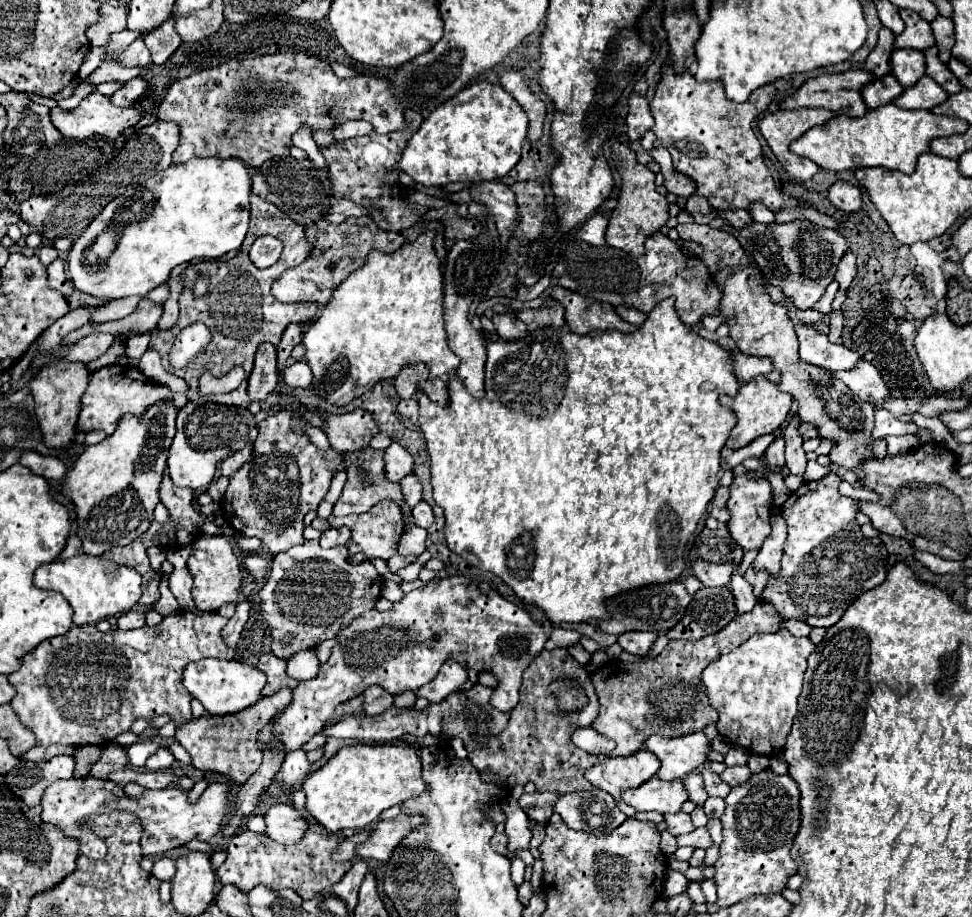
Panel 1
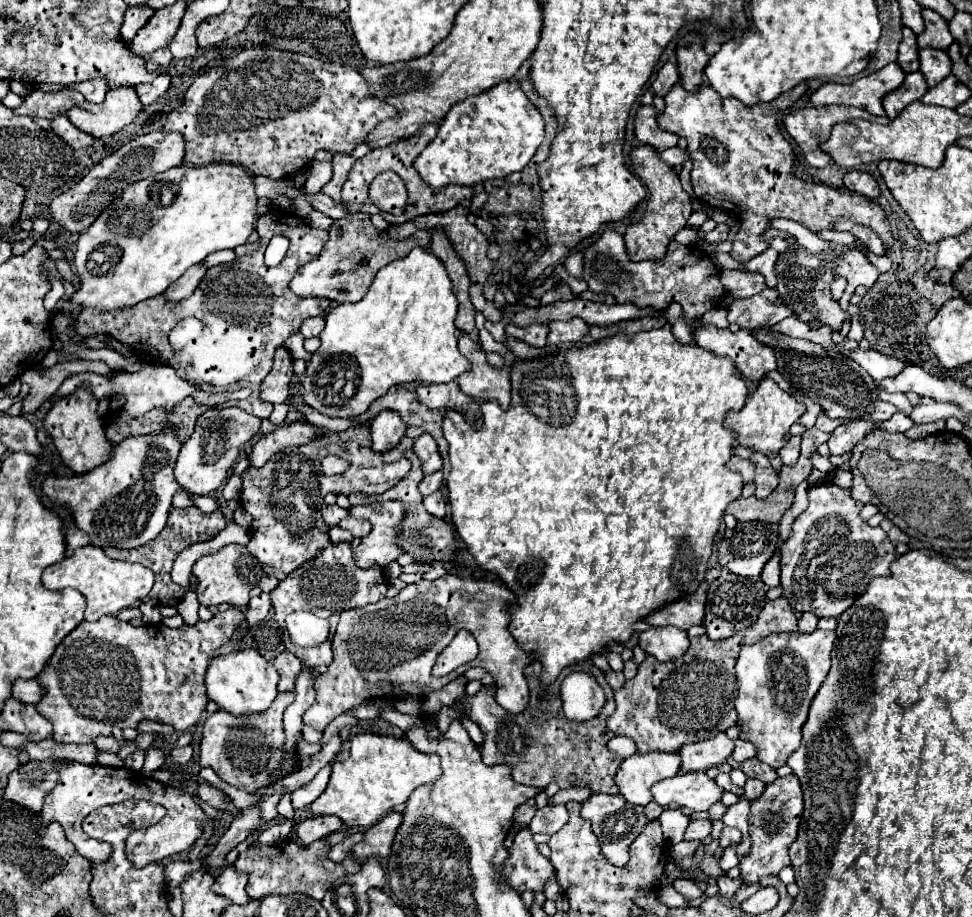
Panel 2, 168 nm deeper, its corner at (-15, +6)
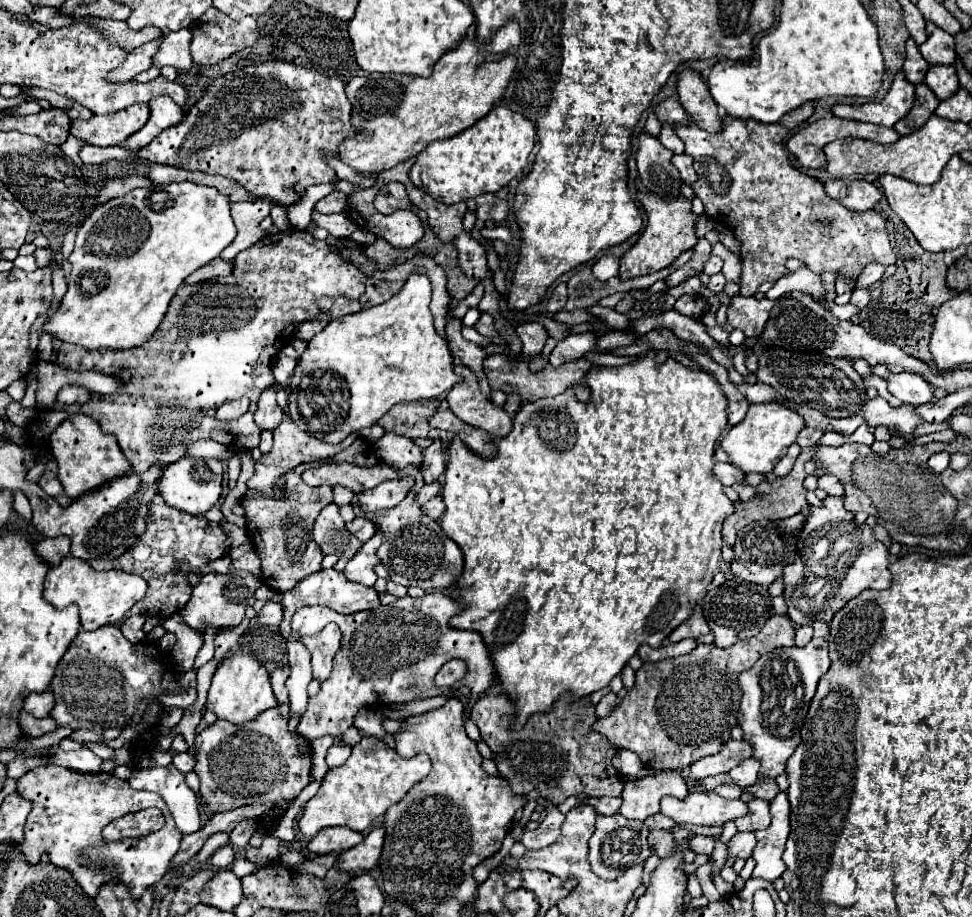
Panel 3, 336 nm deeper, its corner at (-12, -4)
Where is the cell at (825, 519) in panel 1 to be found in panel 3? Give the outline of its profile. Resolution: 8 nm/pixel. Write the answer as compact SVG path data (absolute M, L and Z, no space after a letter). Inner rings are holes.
M827 496L823 506L811 508L805 526L797 538L797 562L785 566L783 598L787 602L787 616L797 626L813 624L815 620L831 622L833 614L841 610L851 598L865 588L889 588L889 552L883 542L873 538L873 530L857 528L855 514L843 508L843 500Z

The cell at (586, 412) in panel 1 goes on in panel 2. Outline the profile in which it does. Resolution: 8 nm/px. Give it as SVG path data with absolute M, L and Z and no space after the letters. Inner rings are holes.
M664 324L662 328L658 330L650 330L650 332L640 332L640 334L632 334L632 336L626 336L626 334L620 334L620 336L614 336L614 338L606 338L606 340L600 340L600 342L594 342L594 344L588 344L584 348L572 348L572 346L562 346L558 354L552 354L552 356L544 356L544 358L538 358L538 360L516 360L514 366L512 366L512 372L510 372L510 378L512 378L512 402L510 402L510 408L508 410L500 410L500 406L496 402L488 402L488 404L482 404L482 418L484 418L484 426L480 430L476 430L470 422L466 422L462 418L460 412L446 412L444 416L444 438L448 440L450 444L450 464L452 464L452 470L450 470L450 476L448 476L448 490L450 490L450 508L452 508L452 522L456 526L456 534L464 540L466 544L466 550L472 554L472 558L476 560L476 564L486 570L486 572L492 572L496 574L510 590L512 594L516 596L516 600L508 606L508 614L510 614L510 624L508 624L508 630L512 632L512 636L518 640L518 644L536 656L536 660L542 664L542 672L540 672L540 682L542 686L546 688L548 684L552 684L556 680L556 676L560 674L562 668L566 666L572 666L572 664L578 664L578 662L586 662L586 660L592 660L596 654L602 654L606 652L606 648L610 644L620 644L620 642L628 642L632 638L632 634L636 632L634 630L634 624L644 620L648 614L672 604L674 600L680 600L682 596L690 596L696 592L696 588L700 586L700 582L704 582L704 576L706 576L706 570L708 570L708 560L712 556L712 546L714 546L714 538L720 530L720 522L722 522L722 516L724 516L724 510L730 502L738 500L740 498L740 492L742 492L742 478L738 472L730 472L726 468L726 462L730 460L732 456L732 444L736 440L736 436L732 436L732 432L728 432L724 428L724 418L728 416L730 410L740 410L748 398L748 388L744 384L744 380L736 374L736 366L728 360L728 358L720 358L696 344L688 344L688 346L682 346L676 342L676 338L672 336L672 326L670 324Z

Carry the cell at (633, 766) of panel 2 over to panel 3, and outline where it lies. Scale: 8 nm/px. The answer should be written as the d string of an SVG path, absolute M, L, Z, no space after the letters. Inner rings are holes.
M661 770L637 780L627 780L621 794L623 804L619 814L625 818L645 820L659 812L659 800L667 794L675 798L687 796L687 784L679 770Z

